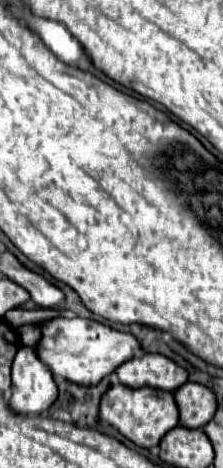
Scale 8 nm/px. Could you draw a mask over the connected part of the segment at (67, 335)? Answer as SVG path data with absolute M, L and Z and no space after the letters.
M54 318L42 328L42 338L38 342L38 356L42 364L50 368L54 376L62 376L68 382L76 382L80 386L96 386L104 376L112 374L120 364L130 360L136 352L140 352L140 342L132 334L116 332L114 328L100 324L96 320L86 320L86 318Z

